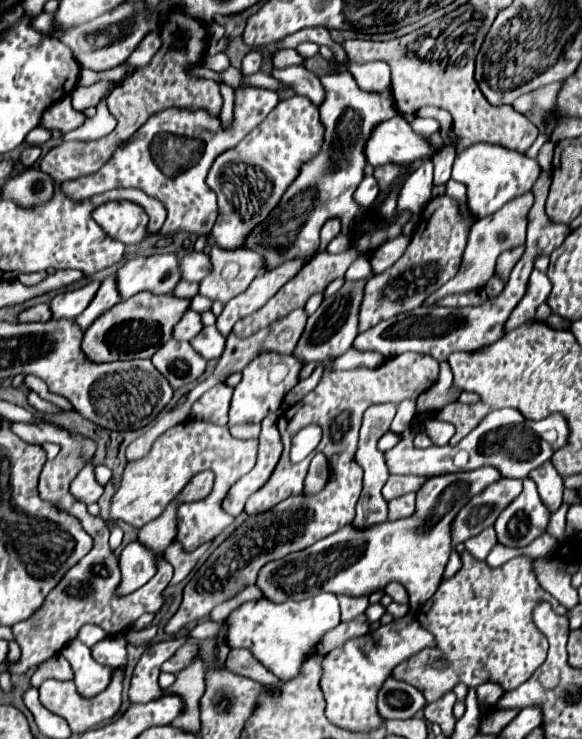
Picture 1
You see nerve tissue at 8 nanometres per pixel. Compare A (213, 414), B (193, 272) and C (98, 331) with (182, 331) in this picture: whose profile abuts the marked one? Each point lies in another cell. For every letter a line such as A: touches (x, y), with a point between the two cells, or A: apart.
A: apart
B: apart
C: touches (178, 322)

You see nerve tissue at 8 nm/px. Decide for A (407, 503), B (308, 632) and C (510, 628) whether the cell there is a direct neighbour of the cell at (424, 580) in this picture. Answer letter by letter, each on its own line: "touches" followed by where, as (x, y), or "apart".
A: touches (409, 516)
B: touches (300, 599)
C: touches (432, 595)

